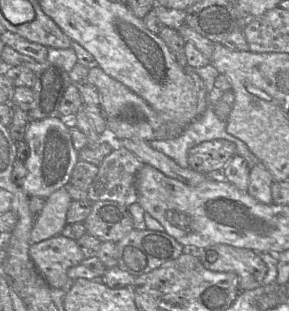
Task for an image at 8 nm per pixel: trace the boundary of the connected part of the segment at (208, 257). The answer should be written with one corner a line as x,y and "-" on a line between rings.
217,244
197,249
194,255
210,271
235,273
241,291
261,286
267,272
258,253
246,248

